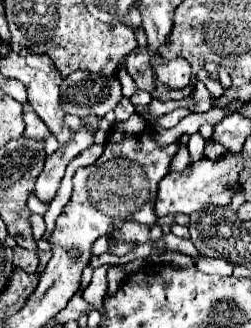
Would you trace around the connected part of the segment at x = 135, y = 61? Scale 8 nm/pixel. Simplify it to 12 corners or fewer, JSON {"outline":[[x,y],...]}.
{"outline":[[134,49],[124,57],[138,89],[154,99],[184,99],[184,89],[158,87],[150,65],[150,49]]}

